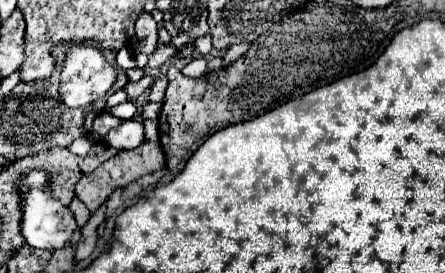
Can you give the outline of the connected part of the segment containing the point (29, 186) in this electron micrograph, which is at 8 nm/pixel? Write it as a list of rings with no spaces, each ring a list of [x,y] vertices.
[[[30,170],[30,172],[24,172],[18,180],[16,180],[16,186],[18,186],[18,194],[20,194],[20,200],[22,200],[22,218],[20,218],[20,232],[26,240],[28,246],[32,248],[44,248],[44,250],[56,250],[56,248],[62,248],[72,232],[78,228],[76,226],[76,220],[70,212],[68,206],[62,206],[56,198],[52,198],[52,190],[50,190],[50,174],[46,170]]]

